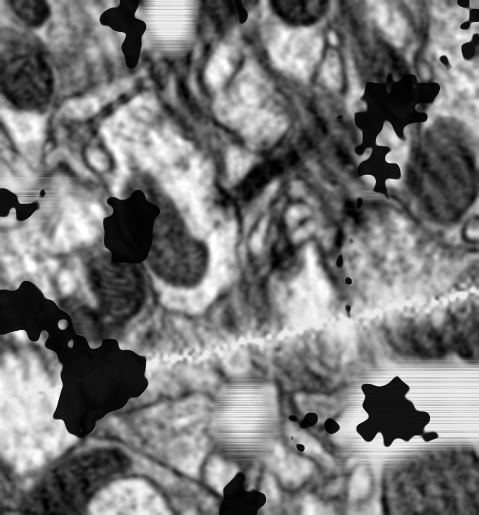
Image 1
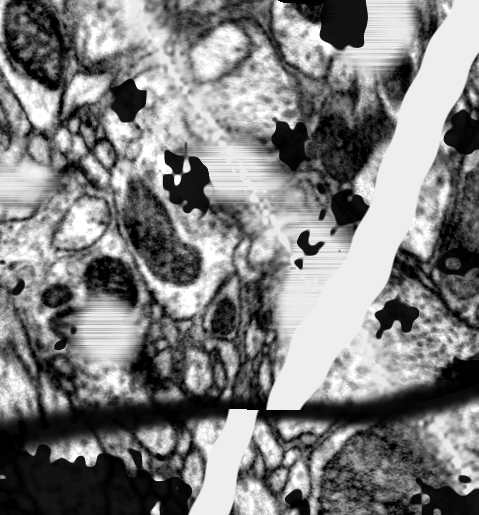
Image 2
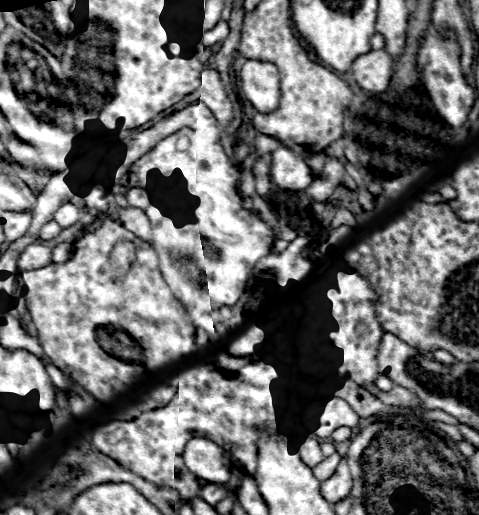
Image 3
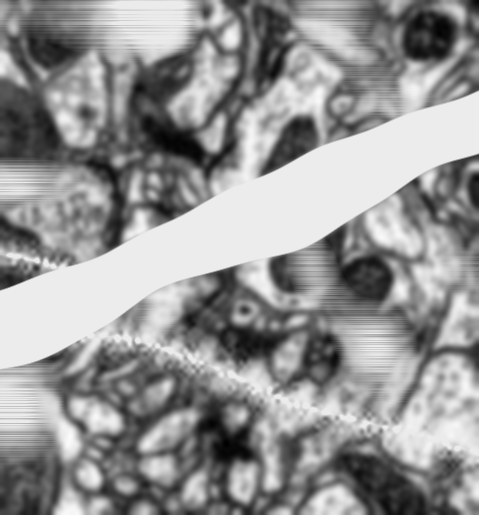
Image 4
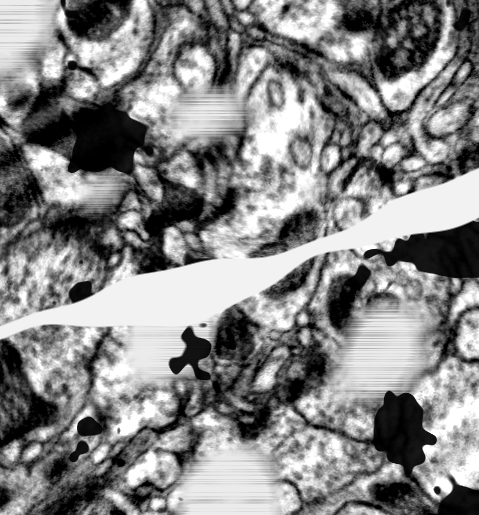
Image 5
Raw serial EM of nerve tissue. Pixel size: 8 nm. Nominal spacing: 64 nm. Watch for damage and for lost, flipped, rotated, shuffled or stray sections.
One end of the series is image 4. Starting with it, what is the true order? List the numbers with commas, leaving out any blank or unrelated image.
4, 1, 2, 5, 3

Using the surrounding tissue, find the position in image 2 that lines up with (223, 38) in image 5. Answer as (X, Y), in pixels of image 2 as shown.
(182, 29)

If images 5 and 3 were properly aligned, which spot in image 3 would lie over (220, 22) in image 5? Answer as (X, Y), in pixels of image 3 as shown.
(228, 38)

